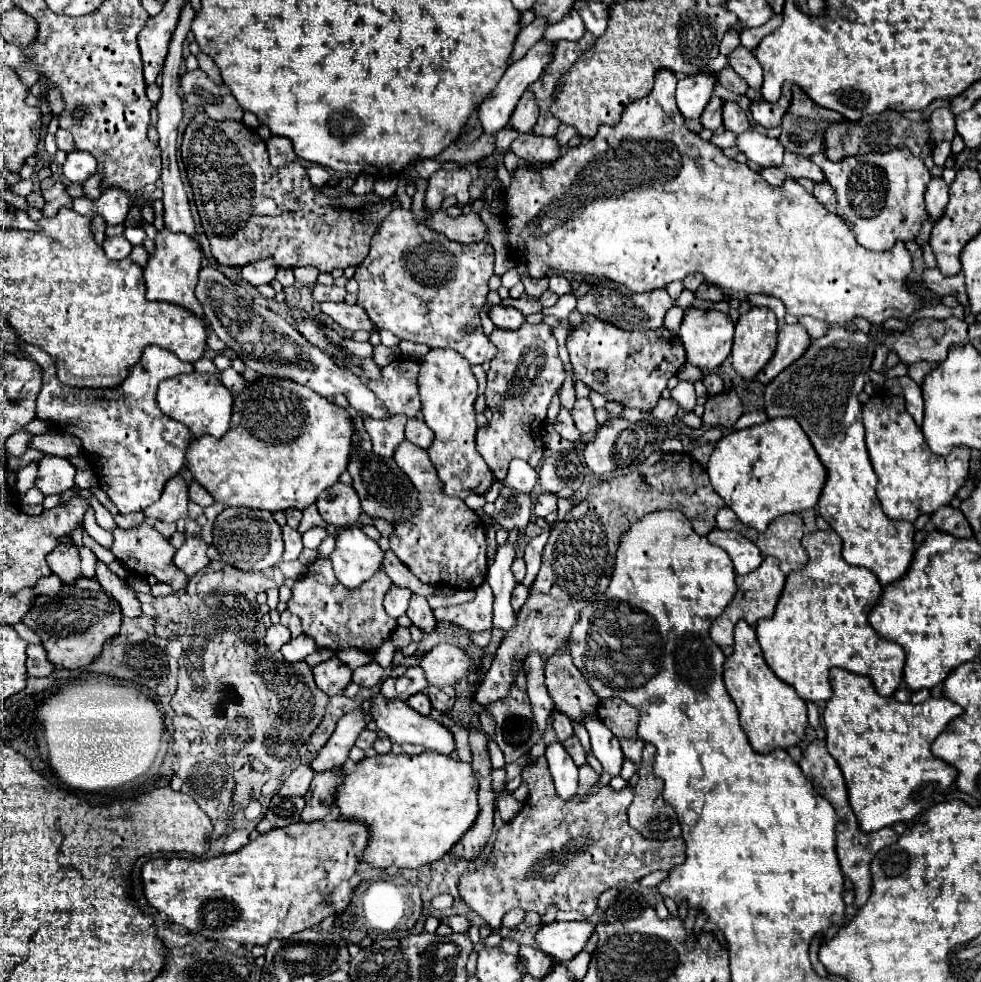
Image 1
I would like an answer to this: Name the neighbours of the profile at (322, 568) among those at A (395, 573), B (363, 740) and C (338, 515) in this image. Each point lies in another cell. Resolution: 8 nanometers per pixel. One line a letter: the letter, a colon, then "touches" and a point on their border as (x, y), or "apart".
A: touches (387, 575)
B: apart
C: apart

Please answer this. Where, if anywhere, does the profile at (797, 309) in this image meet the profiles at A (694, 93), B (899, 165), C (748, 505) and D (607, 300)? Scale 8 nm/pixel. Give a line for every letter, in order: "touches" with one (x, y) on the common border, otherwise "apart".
A: touches (676, 100)
B: touches (860, 243)
C: apart
D: touches (627, 287)

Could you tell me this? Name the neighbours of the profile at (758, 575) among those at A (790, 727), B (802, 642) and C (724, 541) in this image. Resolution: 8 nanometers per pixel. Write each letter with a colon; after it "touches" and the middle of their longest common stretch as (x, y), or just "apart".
A: touches (735, 626)
B: touches (776, 603)
C: touches (753, 570)

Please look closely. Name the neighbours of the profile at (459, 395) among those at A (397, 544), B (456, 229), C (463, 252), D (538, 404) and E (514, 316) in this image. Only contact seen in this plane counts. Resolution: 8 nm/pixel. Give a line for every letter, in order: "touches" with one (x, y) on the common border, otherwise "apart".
A: touches (440, 479)
B: apart
C: touches (455, 351)
D: touches (482, 455)
E: apart

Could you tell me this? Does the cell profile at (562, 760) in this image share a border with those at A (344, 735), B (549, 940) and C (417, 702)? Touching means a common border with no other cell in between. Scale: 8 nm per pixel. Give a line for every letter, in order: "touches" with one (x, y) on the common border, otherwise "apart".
A: apart
B: apart
C: apart

